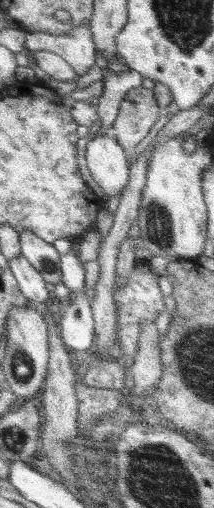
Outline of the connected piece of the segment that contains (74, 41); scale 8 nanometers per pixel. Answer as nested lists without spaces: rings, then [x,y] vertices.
[[[76,26],[68,34],[25,33],[25,48],[31,52],[46,50],[66,60],[78,76],[96,64],[97,50],[89,26]]]

